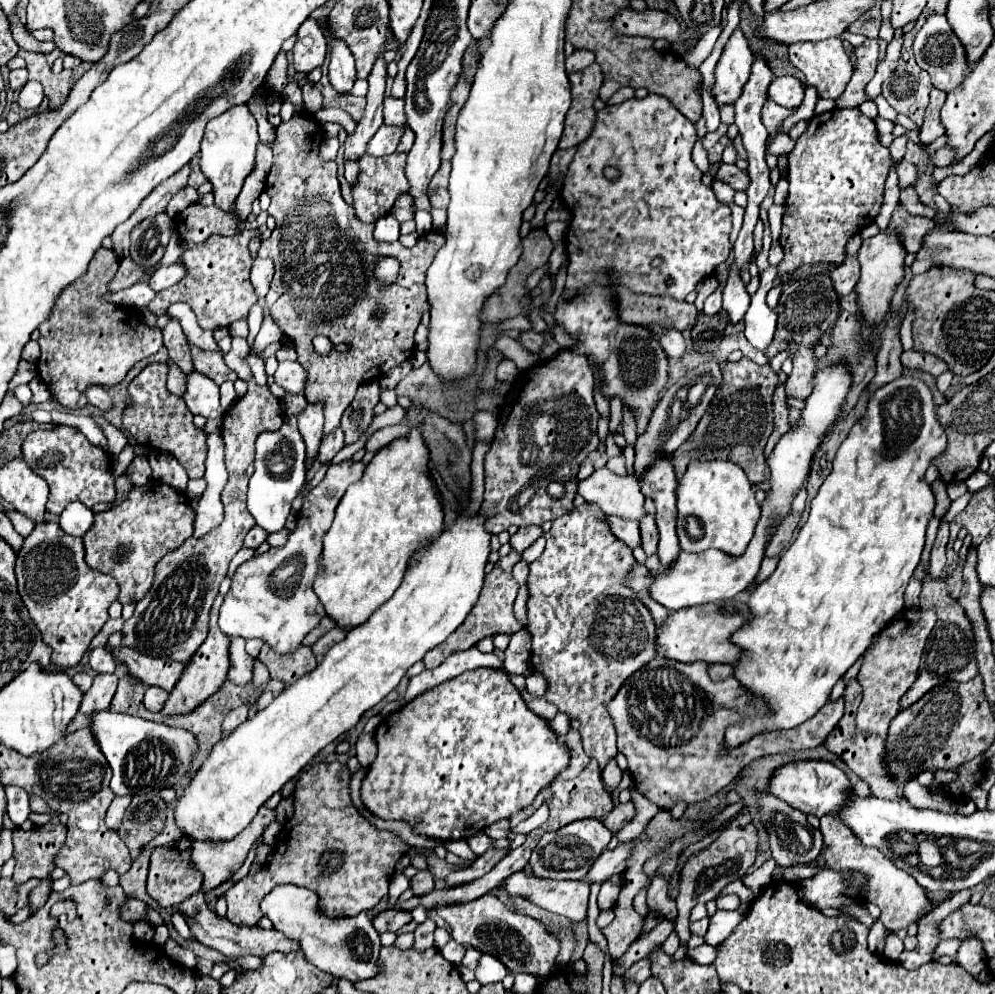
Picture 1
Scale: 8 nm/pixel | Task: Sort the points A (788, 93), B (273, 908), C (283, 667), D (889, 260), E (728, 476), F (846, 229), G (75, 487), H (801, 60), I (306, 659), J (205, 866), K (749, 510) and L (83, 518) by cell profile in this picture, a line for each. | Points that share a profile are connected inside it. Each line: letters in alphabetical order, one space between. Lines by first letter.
A
B
C I
D
E K
F
G
H
J
L

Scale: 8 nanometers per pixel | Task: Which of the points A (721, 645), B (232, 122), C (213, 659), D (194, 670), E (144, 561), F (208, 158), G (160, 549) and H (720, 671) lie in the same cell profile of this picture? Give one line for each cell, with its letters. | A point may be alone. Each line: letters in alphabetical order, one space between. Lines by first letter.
A
B F
C D
E G
H

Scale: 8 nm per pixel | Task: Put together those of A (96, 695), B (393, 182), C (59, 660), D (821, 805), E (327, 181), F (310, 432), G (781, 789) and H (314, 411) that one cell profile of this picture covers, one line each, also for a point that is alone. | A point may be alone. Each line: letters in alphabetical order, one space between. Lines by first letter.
A
B
C
D G
E
F H

